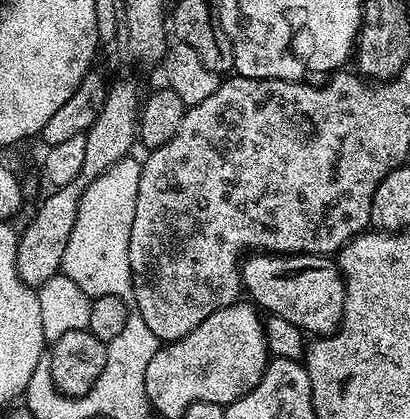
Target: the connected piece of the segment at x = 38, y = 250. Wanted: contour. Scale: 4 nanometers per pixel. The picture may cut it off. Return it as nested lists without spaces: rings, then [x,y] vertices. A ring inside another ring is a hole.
[[[122,79],[119,83],[116,81],[110,83],[110,92],[104,101],[104,109],[100,109],[100,117],[96,117],[94,124],[90,126],[90,130],[86,132],[86,144],[84,145],[84,169],[80,169],[76,180],[69,182],[59,188],[55,188],[48,196],[32,221],[27,225],[25,231],[19,234],[17,245],[17,273],[24,282],[32,288],[39,288],[46,284],[48,280],[55,278],[62,266],[64,249],[67,248],[68,237],[71,236],[72,226],[75,225],[76,213],[79,209],[80,197],[84,193],[84,189],[92,181],[96,181],[96,177],[100,177],[110,167],[115,167],[120,160],[127,158],[131,154],[130,151],[136,147],[138,139],[138,116],[140,95],[138,99],[138,91],[134,88],[134,83],[130,79]]]

